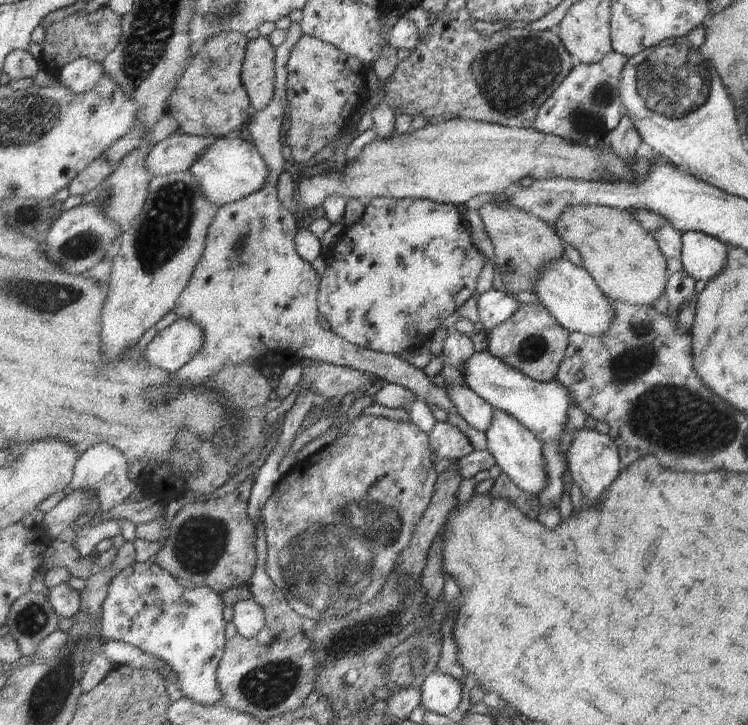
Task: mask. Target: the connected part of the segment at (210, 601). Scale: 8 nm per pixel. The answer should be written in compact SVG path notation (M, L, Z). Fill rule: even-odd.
M136 562L110 584L99 621L100 644L122 641L164 661L178 675L182 696L206 707L223 703L218 669L225 655L224 601L211 588L185 589L158 563Z

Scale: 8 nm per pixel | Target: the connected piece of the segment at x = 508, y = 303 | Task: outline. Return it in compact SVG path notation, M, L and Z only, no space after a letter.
M489 290L481 294L478 302L480 322L486 331L491 332L495 326L505 324L509 318L515 316L515 312L521 308L523 302L512 298L509 293L501 290Z

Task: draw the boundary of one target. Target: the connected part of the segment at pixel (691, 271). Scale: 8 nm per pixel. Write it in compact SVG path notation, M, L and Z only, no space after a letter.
M683 232L680 236L682 270L694 281L713 280L728 263L728 246L716 237L701 232Z

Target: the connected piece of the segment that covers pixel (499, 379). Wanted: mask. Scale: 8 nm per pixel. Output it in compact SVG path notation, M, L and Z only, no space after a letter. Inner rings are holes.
M487 350L477 352L462 370L467 388L489 402L495 409L511 413L517 420L527 425L542 442L559 441L568 421L567 410L571 402L575 404L572 393L556 379L541 383L518 372Z

